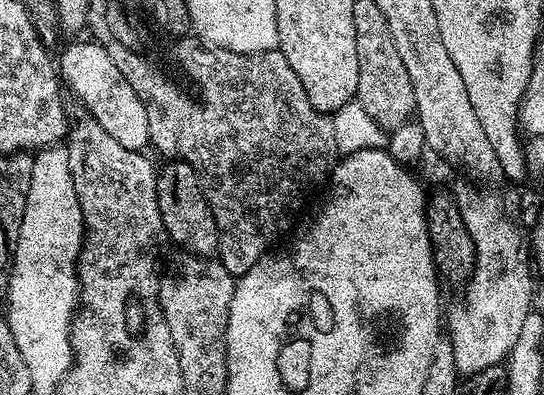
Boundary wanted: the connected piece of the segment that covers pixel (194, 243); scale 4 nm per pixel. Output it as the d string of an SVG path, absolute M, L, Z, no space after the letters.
M168 160L159 167L156 176L156 195L158 208L162 216L164 231L172 237L189 255L197 258L210 258L219 251L220 237L200 177L190 164L179 160Z

